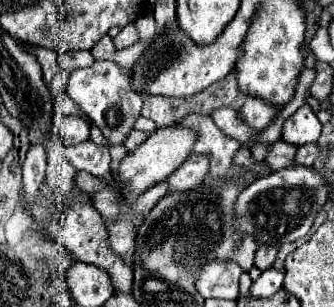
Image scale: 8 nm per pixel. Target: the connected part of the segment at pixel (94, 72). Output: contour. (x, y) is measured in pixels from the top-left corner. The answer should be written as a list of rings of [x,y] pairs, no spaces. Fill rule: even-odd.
[[[95,61],[91,67],[75,69],[69,77],[69,97],[79,105],[79,109],[97,125],[109,147],[123,145],[129,131],[135,129],[135,121],[141,115],[143,97],[129,87],[129,71],[121,69],[113,61]]]

